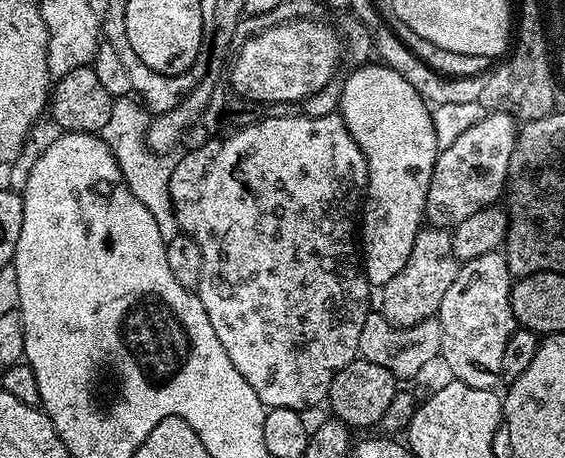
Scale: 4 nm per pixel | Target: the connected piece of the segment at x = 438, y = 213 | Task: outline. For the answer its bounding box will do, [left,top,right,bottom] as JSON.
[426,112,517,231]

